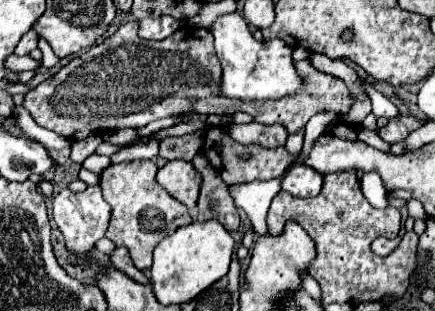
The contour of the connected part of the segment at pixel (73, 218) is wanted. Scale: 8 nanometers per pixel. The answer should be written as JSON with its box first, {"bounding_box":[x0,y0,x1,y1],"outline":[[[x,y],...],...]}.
{"bounding_box":[52,186,112,254],"outline":[[[88,186],[84,192],[72,192],[70,188],[60,190],[54,196],[52,216],[54,216],[54,222],[64,236],[66,250],[72,254],[88,254],[96,246],[96,242],[106,236],[112,212],[110,212],[108,202],[102,196],[100,186]]]}

